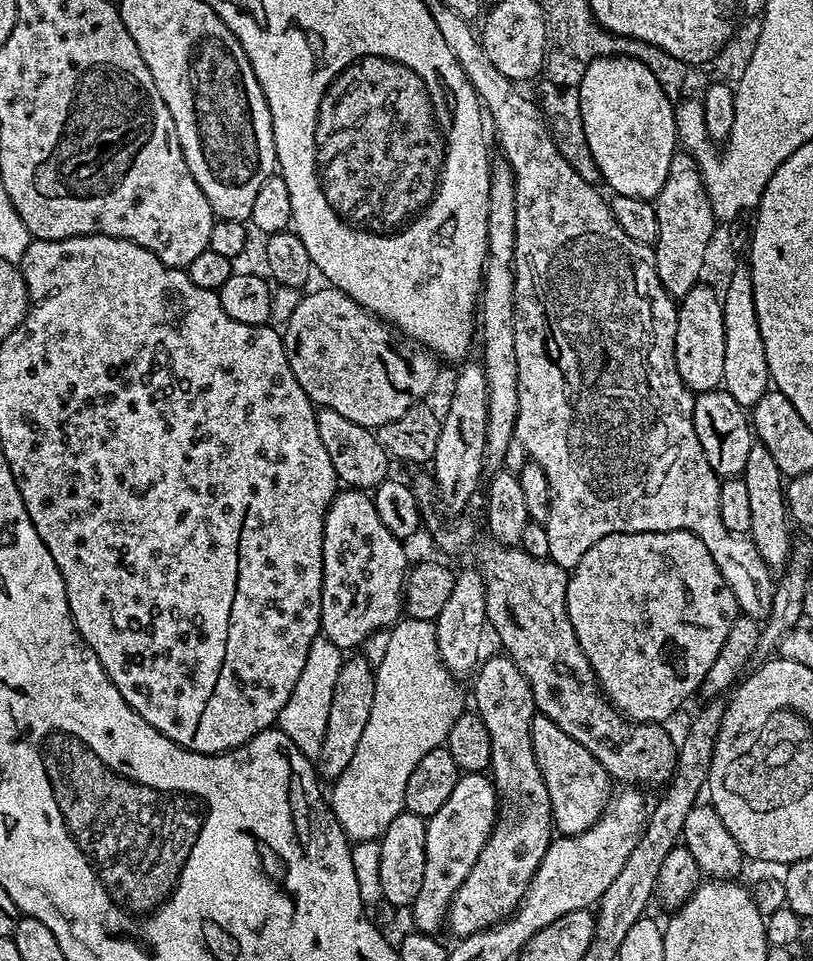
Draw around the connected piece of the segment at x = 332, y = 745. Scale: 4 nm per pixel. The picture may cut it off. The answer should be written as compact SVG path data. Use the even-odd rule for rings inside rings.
M360 654L349 655L342 670L338 670L338 682L334 682L334 698L330 698L330 714L326 717L326 735L322 738L322 750L314 764L317 773L329 782L339 780L346 766L350 766L354 753L358 751L358 741L366 730L370 710L374 706L376 674L373 661L356 655Z

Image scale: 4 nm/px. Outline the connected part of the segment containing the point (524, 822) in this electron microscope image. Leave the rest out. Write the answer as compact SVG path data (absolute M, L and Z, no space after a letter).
M507 654L499 655L489 660L487 657L479 665L475 673L474 704L475 712L486 722L486 731L490 733L490 779L496 787L498 815L486 846L482 846L482 854L478 854L478 862L470 866L466 882L458 886L448 907L446 928L456 938L501 924L516 911L554 839L550 794L538 770L530 734L532 720L538 714L530 682Z

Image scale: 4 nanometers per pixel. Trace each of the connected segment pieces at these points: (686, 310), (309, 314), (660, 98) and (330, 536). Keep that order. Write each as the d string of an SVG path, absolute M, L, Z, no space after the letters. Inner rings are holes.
M701 282L690 290L676 309L676 337L674 354L678 374L682 382L693 392L715 392L723 385L722 361L726 359L726 330L724 329L724 306L719 291L707 288Z
M323 287L309 296L301 295L294 312L282 328L290 370L294 370L298 386L302 386L313 405L317 409L334 410L334 414L342 414L342 418L350 418L350 422L358 422L358 426L375 430L386 426L386 422L394 422L394 418L402 418L402 414L406 414L406 410L415 404L427 401L436 384L437 361L432 353L407 336L397 335L392 325L385 324L379 316L354 302L354 298L342 290Z
M603 56L586 66L586 74L582 74L582 82L578 87L582 126L586 126L586 142L590 142L590 154L594 154L594 162L598 162L601 181L605 185L608 183L617 196L655 201L662 186L666 186L670 162L678 151L676 108L662 86L658 86L658 78L654 78L648 67L634 58Z
M340 490L337 491L336 497L332 500L332 505L328 508L326 514L326 522L324 523L324 541L322 542L322 614L320 615L320 630L322 635L330 642L334 642L334 646L338 646L342 650L356 650L360 643L367 638L371 632L376 632L379 628L383 630L391 629L397 620L401 619L404 607L404 587L406 573L410 568L408 556L404 553L406 548L405 541L394 538L394 534L390 534L390 530L386 530L386 526L382 526L382 518L378 518L378 510L376 509L375 499L367 491L364 490Z

